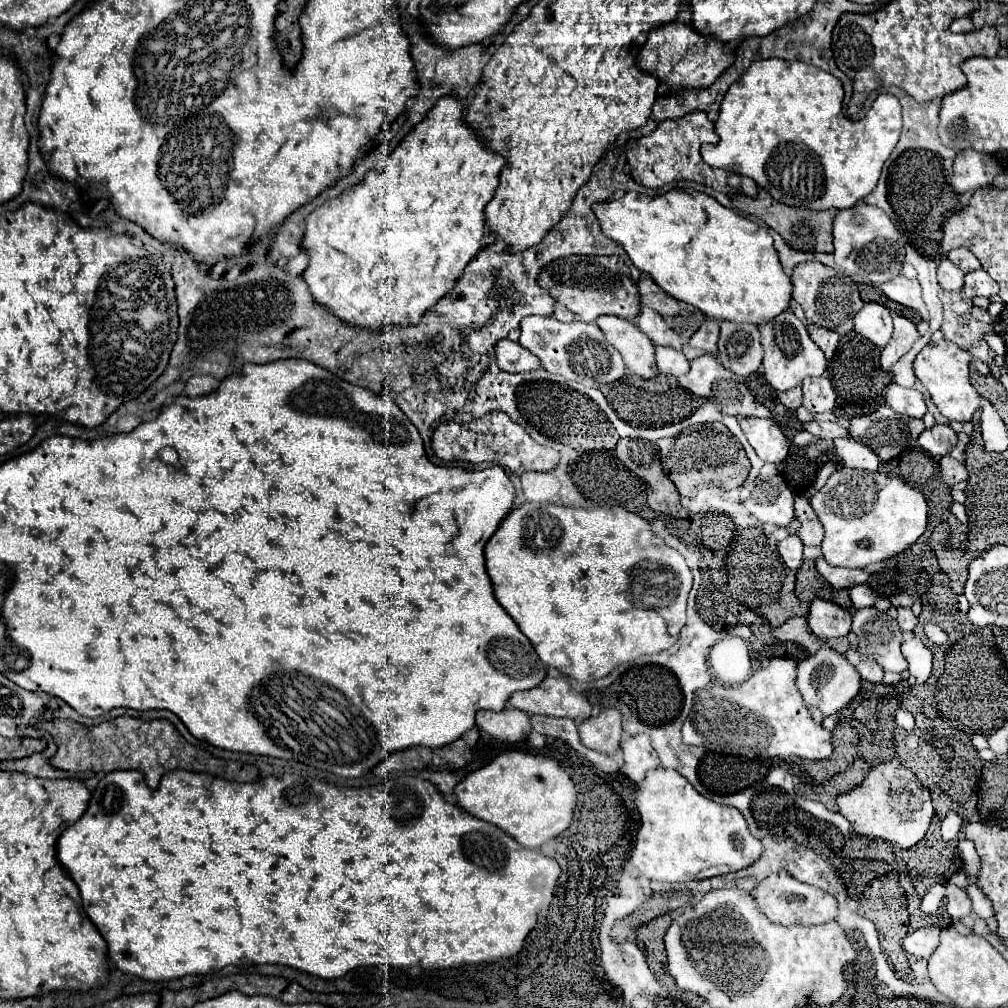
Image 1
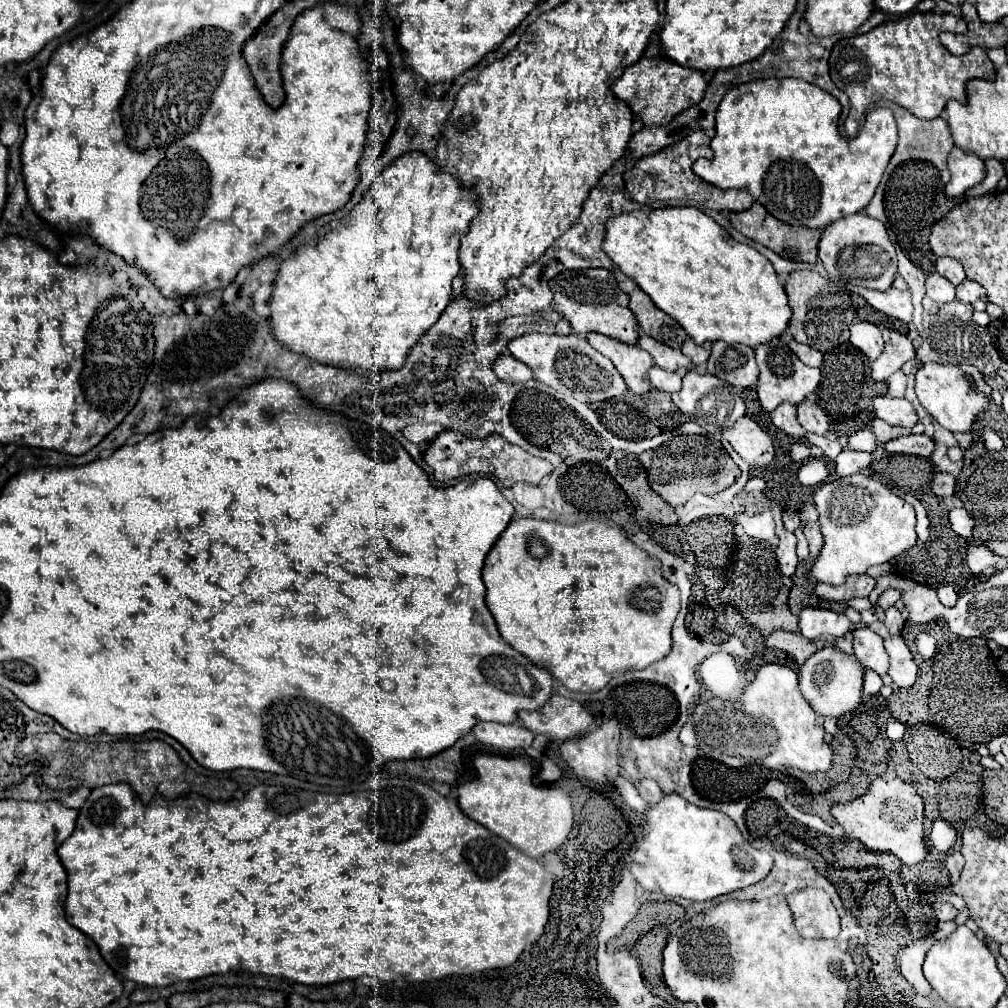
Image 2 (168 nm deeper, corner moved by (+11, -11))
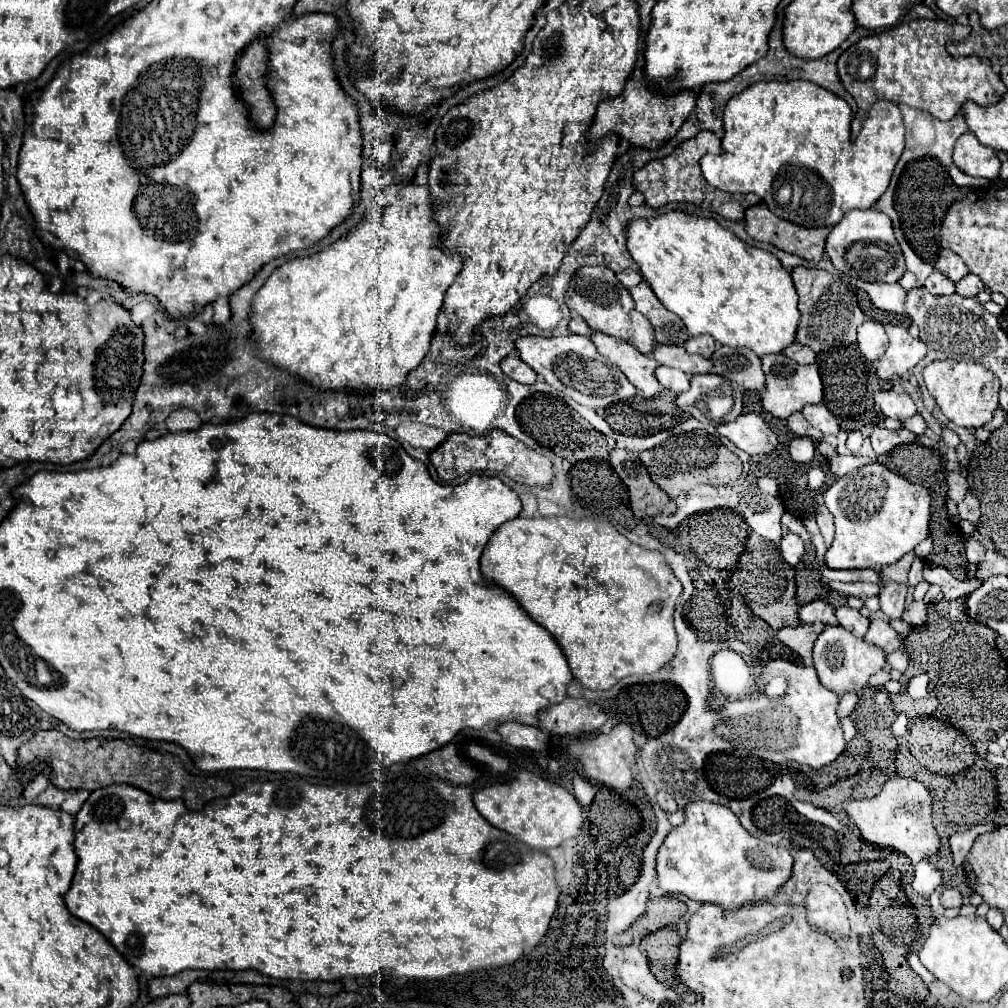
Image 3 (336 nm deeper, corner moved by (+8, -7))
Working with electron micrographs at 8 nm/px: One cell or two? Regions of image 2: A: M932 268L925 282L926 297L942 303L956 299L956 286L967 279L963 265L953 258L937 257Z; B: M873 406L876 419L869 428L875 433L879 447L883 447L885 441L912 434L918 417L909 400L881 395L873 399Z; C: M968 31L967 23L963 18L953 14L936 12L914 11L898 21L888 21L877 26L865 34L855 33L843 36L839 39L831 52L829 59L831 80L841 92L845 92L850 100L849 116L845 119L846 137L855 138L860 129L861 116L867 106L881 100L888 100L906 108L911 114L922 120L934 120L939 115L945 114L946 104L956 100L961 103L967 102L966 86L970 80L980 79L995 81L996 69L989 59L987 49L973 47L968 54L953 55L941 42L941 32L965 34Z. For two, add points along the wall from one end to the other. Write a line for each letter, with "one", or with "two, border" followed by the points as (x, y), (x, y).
A: two, border (933, 270), (943, 275), (955, 287)
B: two, border (876, 418), (878, 417), (891, 424), (912, 428)
C: one

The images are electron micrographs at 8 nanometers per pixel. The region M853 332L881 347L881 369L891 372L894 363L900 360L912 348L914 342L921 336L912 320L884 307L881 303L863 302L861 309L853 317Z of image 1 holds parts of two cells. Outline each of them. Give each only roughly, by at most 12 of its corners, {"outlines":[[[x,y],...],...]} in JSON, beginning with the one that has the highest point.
{"outlines":[[[864,301],[853,332],[884,348],[893,332],[892,311]],[[892,313],[893,332],[881,348],[881,369],[894,363],[921,336],[912,320]]]}

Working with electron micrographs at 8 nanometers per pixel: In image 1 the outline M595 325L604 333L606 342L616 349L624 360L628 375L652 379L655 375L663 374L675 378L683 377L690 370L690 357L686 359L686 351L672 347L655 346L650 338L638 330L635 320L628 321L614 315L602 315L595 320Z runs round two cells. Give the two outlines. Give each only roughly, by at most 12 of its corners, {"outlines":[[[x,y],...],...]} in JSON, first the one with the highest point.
{"outlines":[[[602,315],[595,325],[628,375],[659,374],[655,345],[635,320]],[[655,346],[659,374],[683,377],[690,370],[686,351]]]}

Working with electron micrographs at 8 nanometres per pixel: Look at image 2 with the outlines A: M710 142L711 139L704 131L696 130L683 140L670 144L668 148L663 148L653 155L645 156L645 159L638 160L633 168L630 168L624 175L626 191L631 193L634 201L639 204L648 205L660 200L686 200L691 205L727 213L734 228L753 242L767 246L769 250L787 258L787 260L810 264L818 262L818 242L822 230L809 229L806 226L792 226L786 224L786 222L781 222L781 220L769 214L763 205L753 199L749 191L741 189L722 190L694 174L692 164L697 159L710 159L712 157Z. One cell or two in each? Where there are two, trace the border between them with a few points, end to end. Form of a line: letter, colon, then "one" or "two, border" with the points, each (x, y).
A: two, border (755, 200), (746, 209), (733, 211), (729, 214)

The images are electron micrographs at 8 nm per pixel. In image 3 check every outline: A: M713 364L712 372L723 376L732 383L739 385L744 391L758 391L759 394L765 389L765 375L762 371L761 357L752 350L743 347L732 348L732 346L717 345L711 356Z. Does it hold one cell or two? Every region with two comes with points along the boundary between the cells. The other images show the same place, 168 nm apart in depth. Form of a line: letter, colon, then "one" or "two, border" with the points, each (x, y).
A: one

